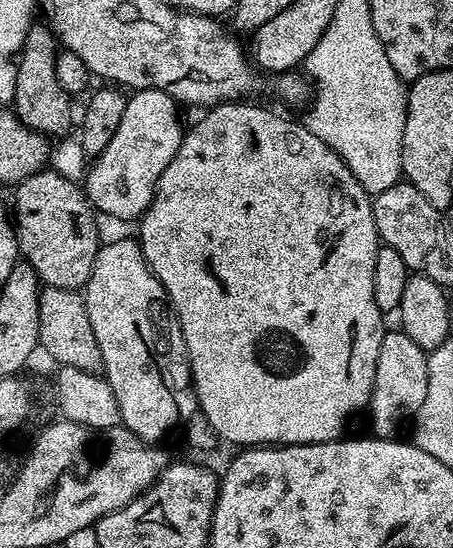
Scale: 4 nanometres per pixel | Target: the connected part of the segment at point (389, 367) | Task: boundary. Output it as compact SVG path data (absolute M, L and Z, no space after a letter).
M402 331L384 332L381 339L381 351L377 351L377 371L373 379L371 392L370 432L377 437L394 438L403 425L414 418L415 412L421 407L425 399L425 391L429 387L429 367L427 366L428 350L417 347L409 335Z

